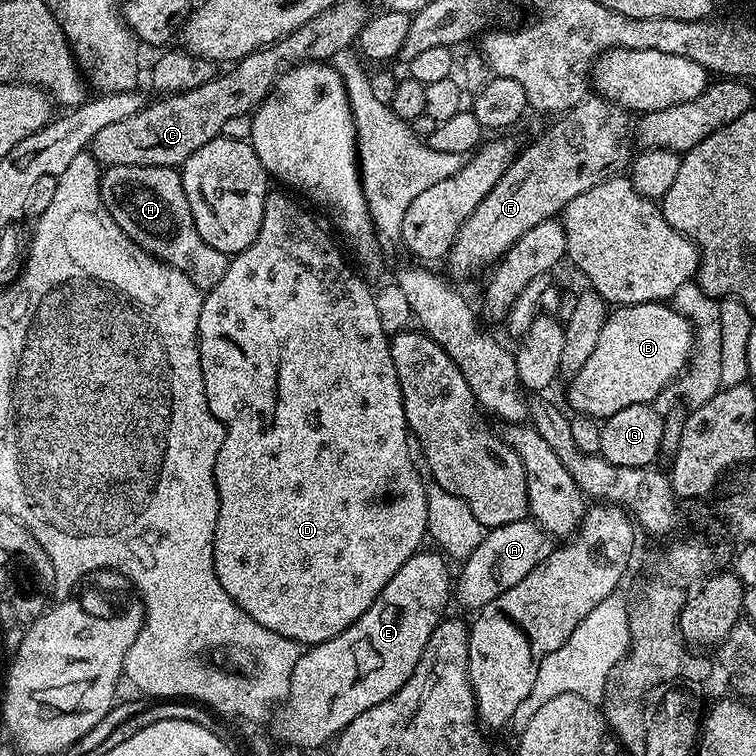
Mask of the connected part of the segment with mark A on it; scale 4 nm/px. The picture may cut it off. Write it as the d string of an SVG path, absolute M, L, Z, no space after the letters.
M525 518L506 526L485 531L484 541L473 552L463 557L460 577L454 580L454 600L464 608L479 610L498 594L518 586L534 566L546 559L550 551L550 537L535 520Z

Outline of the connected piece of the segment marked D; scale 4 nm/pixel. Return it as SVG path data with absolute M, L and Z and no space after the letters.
M269 191L266 206L262 210L258 238L254 238L246 250L235 253L228 261L226 274L222 274L222 282L207 289L202 310L198 314L196 339L208 405L214 418L224 424L222 450L218 450L214 466L220 499L218 522L212 539L214 570L218 574L218 582L222 582L222 590L230 594L232 601L246 610L254 622L266 626L266 630L274 634L282 634L282 638L296 640L302 646L311 646L342 634L342 630L362 618L362 614L370 610L374 598L382 594L382 586L394 578L398 566L402 566L406 558L421 551L423 544L420 543L428 536L428 489L425 477L422 472L420 477L412 461L412 452L408 449L410 429L404 413L402 390L398 386L398 370L394 370L390 336L384 332L378 318L373 289L368 289L367 282L358 273L352 272L339 246L328 237L327 230L303 208L305 205L295 195L279 191Z

